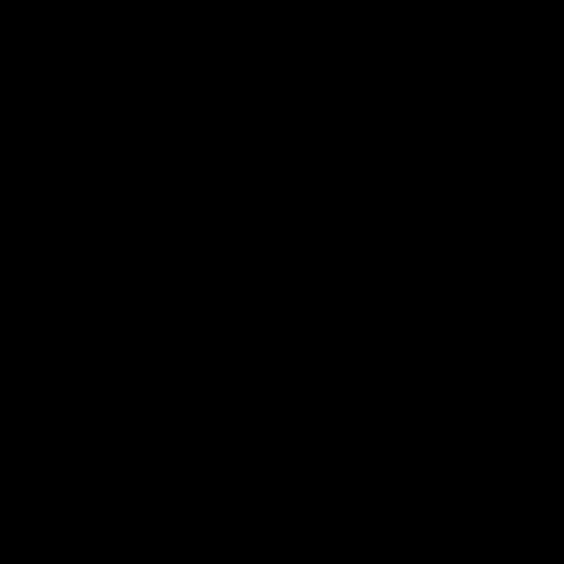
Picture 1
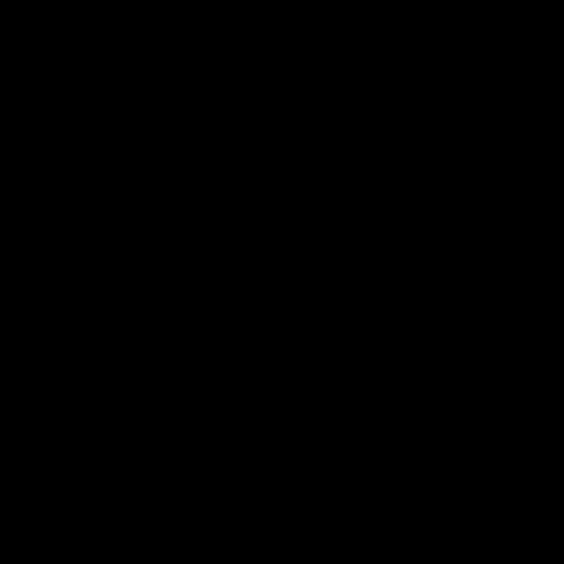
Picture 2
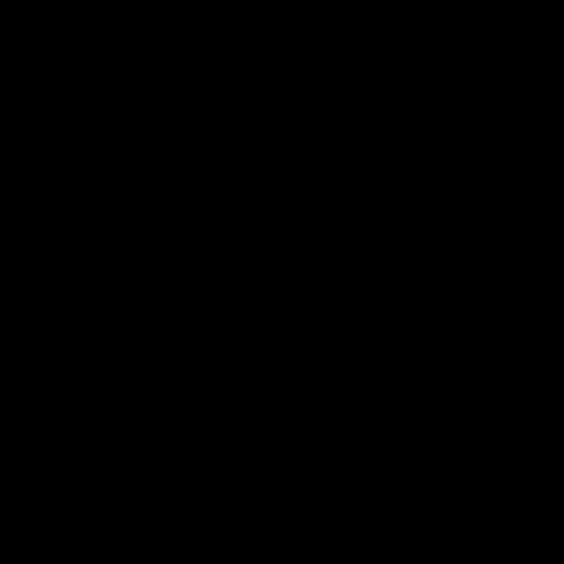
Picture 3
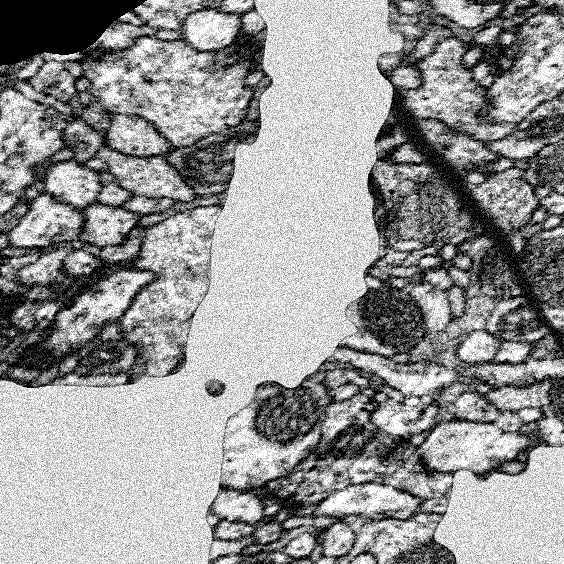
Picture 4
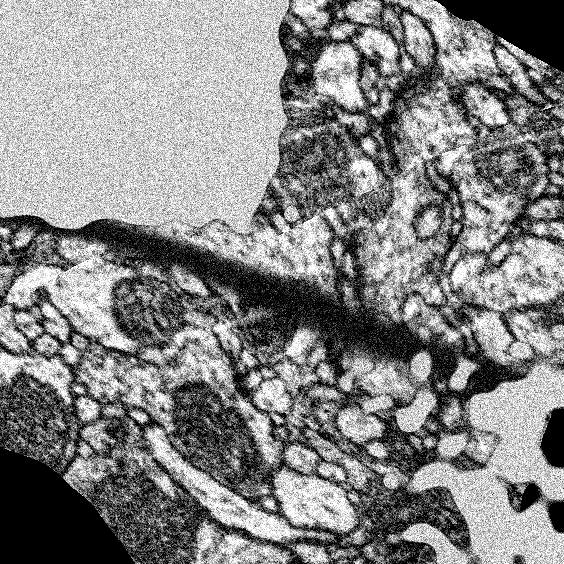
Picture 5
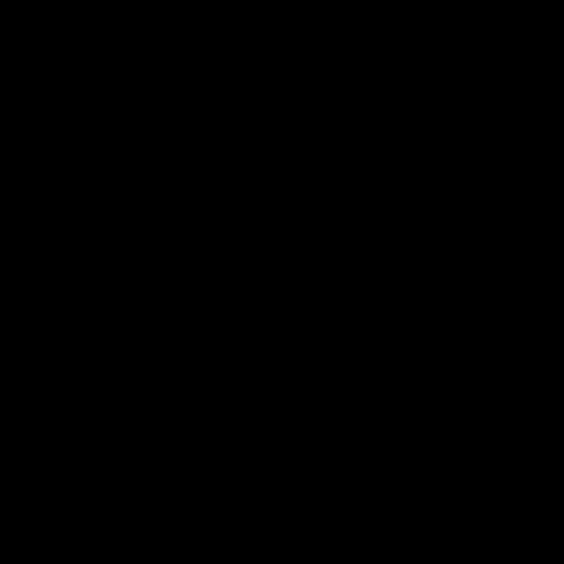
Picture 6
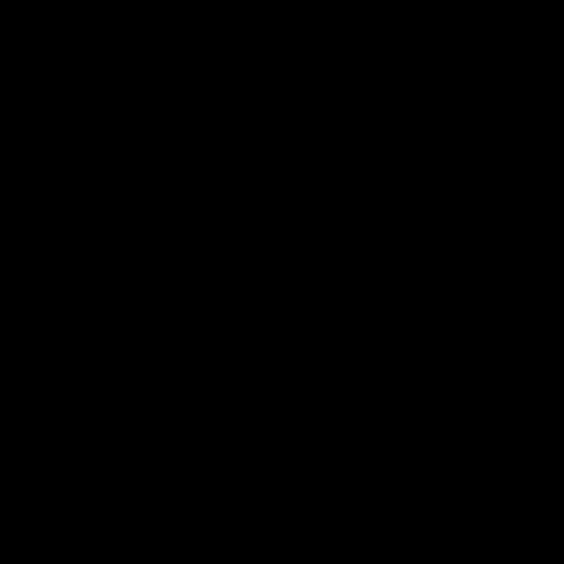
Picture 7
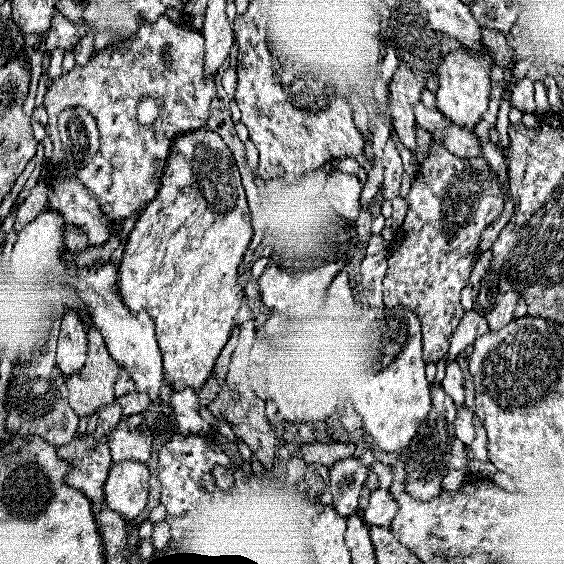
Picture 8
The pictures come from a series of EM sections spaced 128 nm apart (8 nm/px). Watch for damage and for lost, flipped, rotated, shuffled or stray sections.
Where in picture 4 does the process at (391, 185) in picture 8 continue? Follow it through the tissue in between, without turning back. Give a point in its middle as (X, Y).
(394, 418)

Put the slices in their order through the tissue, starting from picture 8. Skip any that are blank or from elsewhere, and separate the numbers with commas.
8, 5, 4

